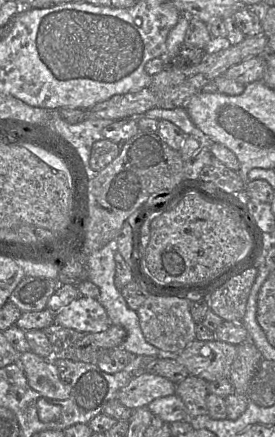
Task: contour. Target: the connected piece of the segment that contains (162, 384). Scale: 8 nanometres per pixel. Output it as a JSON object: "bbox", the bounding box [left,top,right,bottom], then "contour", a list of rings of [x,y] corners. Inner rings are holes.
{"bbox":[117,372,176,410],"contour":[[[143,372],[118,392],[117,399],[132,410],[148,407],[155,399],[174,395],[176,385],[163,376],[152,372]]]}

